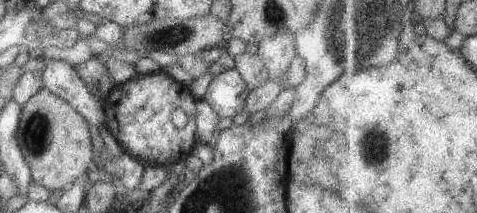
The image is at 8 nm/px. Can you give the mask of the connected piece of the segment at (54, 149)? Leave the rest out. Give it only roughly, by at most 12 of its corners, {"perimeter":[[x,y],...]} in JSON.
{"perimeter":[[42,89],[17,143],[36,184],[69,188],[93,160],[91,124]]}

